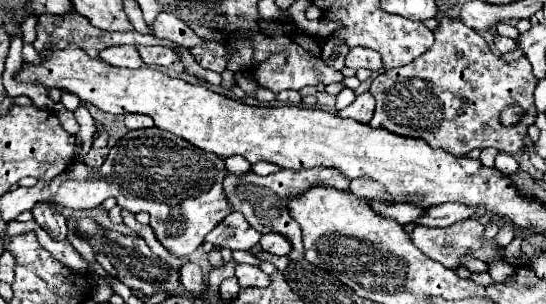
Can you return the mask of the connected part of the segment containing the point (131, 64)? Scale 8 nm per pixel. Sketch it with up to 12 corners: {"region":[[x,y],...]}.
{"region":[[135,46],[105,48],[99,58],[117,68],[141,68]]}

